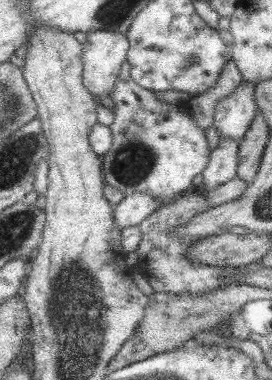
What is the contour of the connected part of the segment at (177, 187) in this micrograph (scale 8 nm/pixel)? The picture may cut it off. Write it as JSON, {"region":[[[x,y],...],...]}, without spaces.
{"region":[[[127,62],[123,67],[121,79],[118,81],[114,94],[110,95],[117,104],[116,118],[112,124],[115,144],[105,155],[105,174],[108,185],[122,190],[131,196],[140,192],[150,193],[158,200],[170,204],[180,197],[182,192],[191,193],[195,190],[194,179],[203,174],[211,164],[212,146],[206,130],[196,122],[194,114],[180,109],[180,106],[169,104],[158,97],[156,91],[142,87],[133,79],[133,65]]]}

